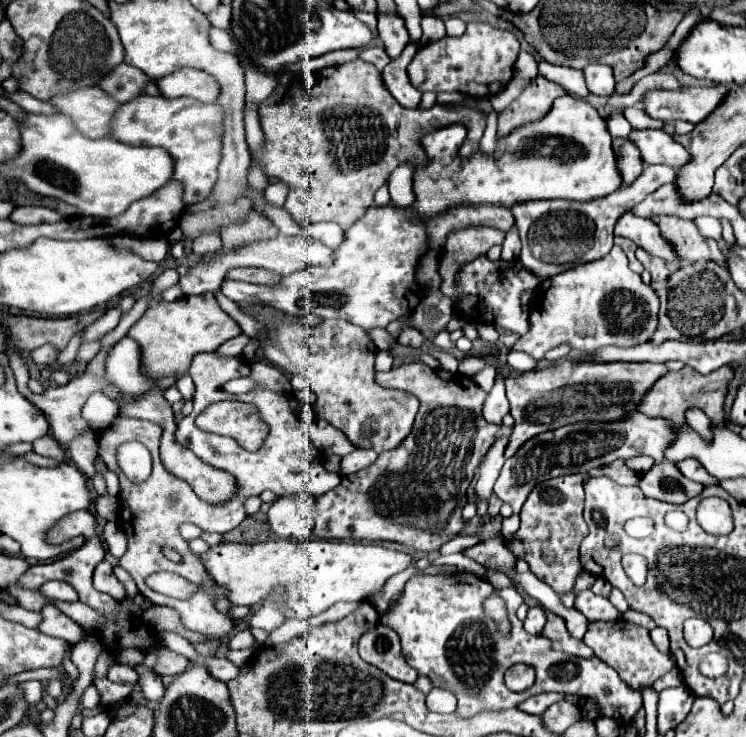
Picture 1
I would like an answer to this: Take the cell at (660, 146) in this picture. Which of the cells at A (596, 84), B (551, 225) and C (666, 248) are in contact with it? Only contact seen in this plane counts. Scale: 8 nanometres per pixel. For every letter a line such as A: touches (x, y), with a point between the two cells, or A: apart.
A: apart
B: touches (661, 164)
C: apart

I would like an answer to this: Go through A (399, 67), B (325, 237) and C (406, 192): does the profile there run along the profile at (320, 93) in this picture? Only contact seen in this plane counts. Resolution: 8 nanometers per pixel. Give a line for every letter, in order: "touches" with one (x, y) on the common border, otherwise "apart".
A: touches (392, 95)
B: touches (327, 220)
C: touches (396, 167)

